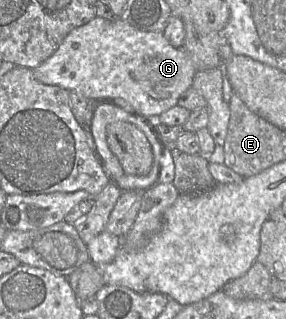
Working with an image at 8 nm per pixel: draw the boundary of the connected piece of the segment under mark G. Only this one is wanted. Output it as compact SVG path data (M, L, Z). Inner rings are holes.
M99 16L74 28L52 56L33 69L34 77L43 84L80 92L85 97L94 99L94 103L100 100L118 101L138 114L153 119L178 104L182 93L192 87L196 72L185 49L172 46L163 32L142 31L122 18L106 19Z

